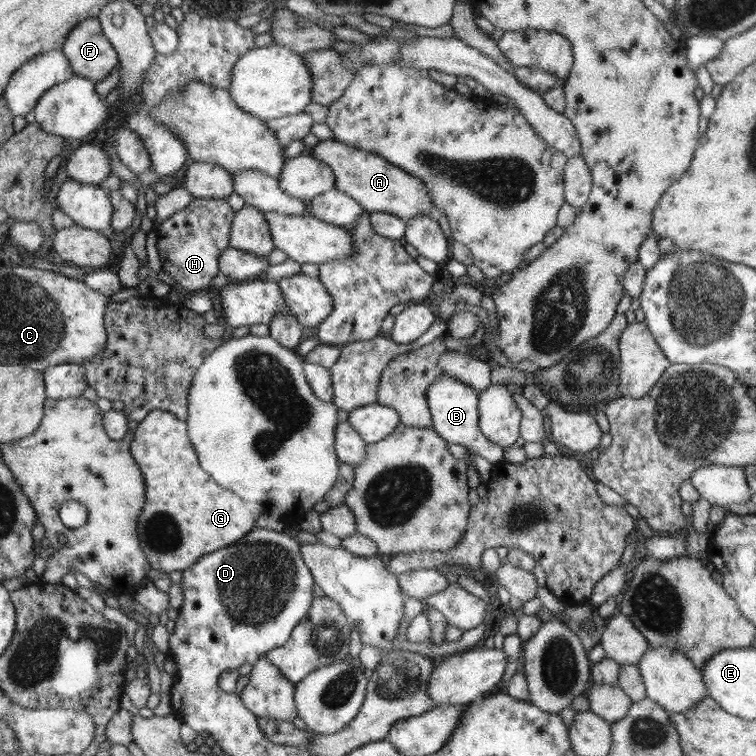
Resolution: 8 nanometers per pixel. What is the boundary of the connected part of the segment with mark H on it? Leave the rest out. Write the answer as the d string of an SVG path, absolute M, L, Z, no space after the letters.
M196 198L184 209L158 222L156 247L161 268L174 277L175 287L190 295L212 286L212 279L219 273L220 255L230 247L229 236L235 214L226 199Z

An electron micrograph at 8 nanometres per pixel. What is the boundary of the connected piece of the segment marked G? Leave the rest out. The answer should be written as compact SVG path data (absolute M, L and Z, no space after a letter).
M158 409L148 412L144 416L144 420L138 423L136 430L129 435L128 441L130 442L130 453L132 453L134 461L136 461L136 465L140 467L140 471L144 475L144 483L146 483L146 494L144 494L146 495L146 502L144 502L141 516L138 516L137 533L138 539L141 540L142 551L144 551L144 555L147 561L150 562L152 569L161 570L168 574L176 571L184 572L184 570L191 568L202 556L209 554L209 552L218 551L220 548L238 543L238 540L241 540L256 527L256 520L266 512L262 504L242 500L242 498L236 496L231 490L226 490L214 482L214 479L200 466L198 453L196 453L194 444L192 444L190 437L188 437L188 425L186 425L186 421L178 419L174 414Z

